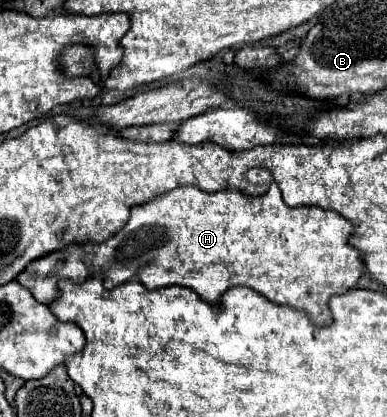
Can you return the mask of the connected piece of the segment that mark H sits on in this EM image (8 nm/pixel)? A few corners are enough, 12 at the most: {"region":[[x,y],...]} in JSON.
{"region":[[179,187],[103,243],[17,275],[39,303],[87,273],[219,305],[245,285],[331,323],[363,273],[335,211]]}

